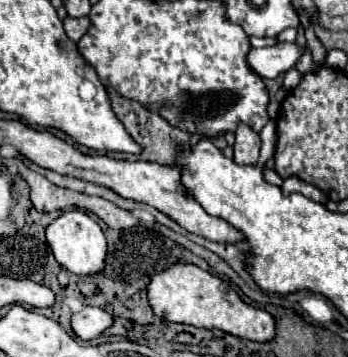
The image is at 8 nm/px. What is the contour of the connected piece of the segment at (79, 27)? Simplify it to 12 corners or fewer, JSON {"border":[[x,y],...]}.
{"border":[[65,17],[63,27],[71,41],[89,29],[87,17]]}

